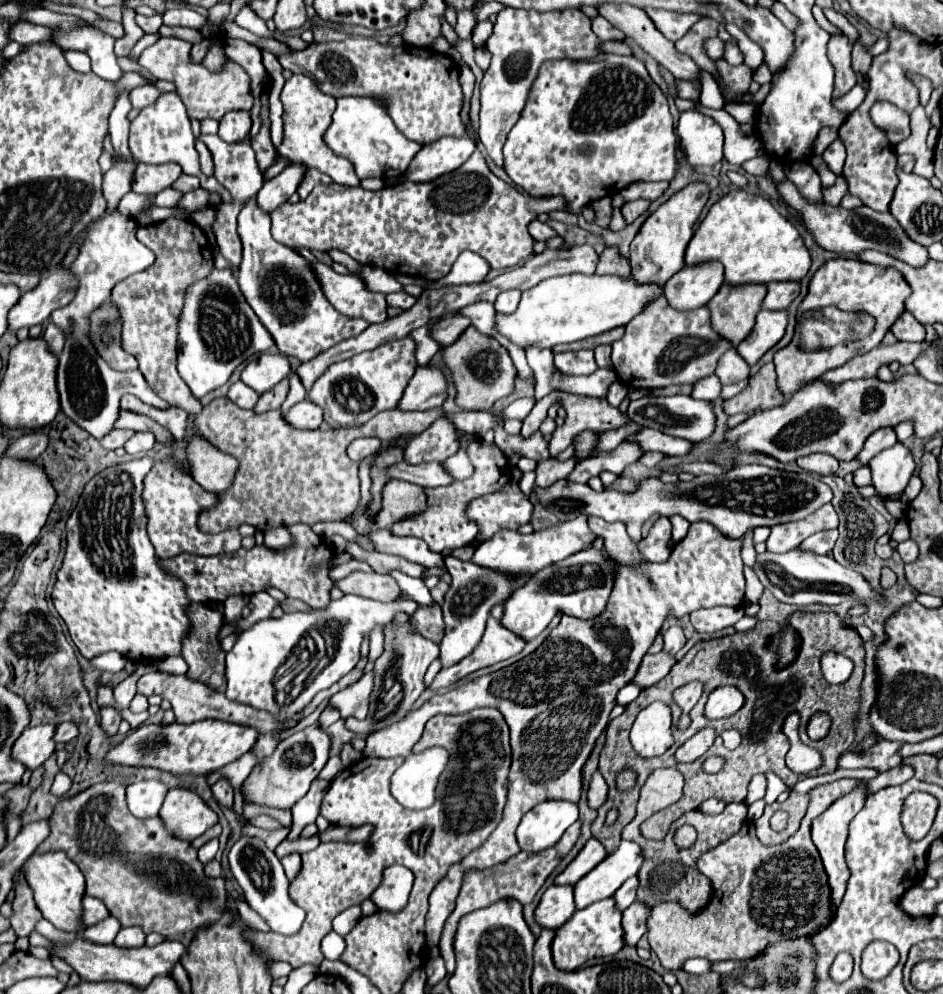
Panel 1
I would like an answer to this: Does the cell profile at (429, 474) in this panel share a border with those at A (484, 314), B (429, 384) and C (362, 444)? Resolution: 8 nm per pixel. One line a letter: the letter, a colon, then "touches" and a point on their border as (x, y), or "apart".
A: apart
B: apart
C: apart

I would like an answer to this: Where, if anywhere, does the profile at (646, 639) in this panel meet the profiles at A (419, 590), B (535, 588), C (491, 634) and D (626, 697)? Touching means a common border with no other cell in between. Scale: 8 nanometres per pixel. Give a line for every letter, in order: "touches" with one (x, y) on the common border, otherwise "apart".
A: apart
B: touches (606, 601)
C: touches (446, 689)
D: touches (619, 690)

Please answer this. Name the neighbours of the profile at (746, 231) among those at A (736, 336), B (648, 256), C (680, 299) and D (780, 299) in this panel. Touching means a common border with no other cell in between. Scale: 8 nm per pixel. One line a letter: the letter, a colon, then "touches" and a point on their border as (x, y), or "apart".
A: touches (746, 285)
B: touches (687, 246)
C: touches (710, 262)
D: touches (782, 282)

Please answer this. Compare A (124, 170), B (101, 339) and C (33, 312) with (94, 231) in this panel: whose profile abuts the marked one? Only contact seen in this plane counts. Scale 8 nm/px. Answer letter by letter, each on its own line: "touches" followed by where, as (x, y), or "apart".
A: touches (110, 211)
B: touches (98, 350)
C: touches (72, 295)

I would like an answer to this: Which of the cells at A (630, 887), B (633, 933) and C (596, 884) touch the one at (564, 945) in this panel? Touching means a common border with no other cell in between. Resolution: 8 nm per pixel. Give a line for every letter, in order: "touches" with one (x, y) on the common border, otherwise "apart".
A: touches (615, 904)
B: touches (621, 928)
C: touches (593, 903)

